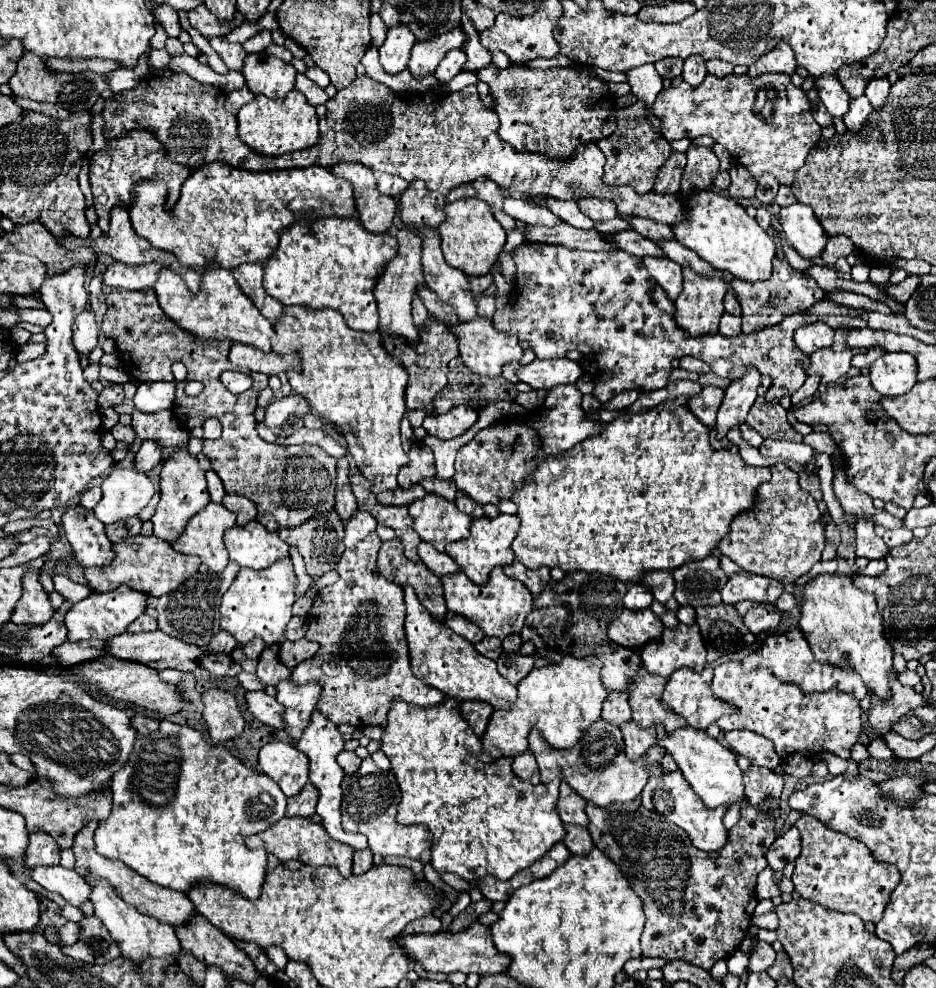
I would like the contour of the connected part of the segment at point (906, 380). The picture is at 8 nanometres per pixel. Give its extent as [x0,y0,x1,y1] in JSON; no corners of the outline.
[870,352,916,398]

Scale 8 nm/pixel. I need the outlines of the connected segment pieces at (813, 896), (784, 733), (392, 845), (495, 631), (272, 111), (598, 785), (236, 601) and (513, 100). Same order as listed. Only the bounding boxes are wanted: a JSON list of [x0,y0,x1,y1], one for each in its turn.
[[792,816,900,922],[712,660,860,758],[342,746,430,860],[441,568,534,640],[236,90,320,156],[528,728,666,808],[220,560,296,646],[476,64,614,156]]

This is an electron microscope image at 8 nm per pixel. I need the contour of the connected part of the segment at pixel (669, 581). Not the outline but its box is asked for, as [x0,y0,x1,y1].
[644,572,674,604]

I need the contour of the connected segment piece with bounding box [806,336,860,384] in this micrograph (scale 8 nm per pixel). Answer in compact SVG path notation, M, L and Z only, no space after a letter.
M838 336L838 340L830 348L822 348L810 356L812 364L806 370L806 376L816 374L822 378L822 384L836 382L838 378L846 376L846 372L850 370L850 360L858 352L860 350L856 348L846 348L846 344L842 344L842 336Z

